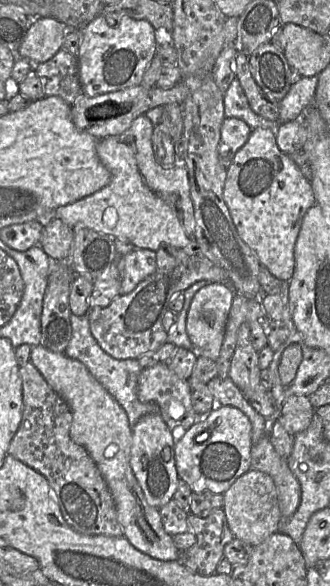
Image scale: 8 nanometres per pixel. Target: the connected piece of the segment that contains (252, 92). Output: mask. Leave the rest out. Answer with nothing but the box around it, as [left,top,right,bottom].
[236,50,278,121]

